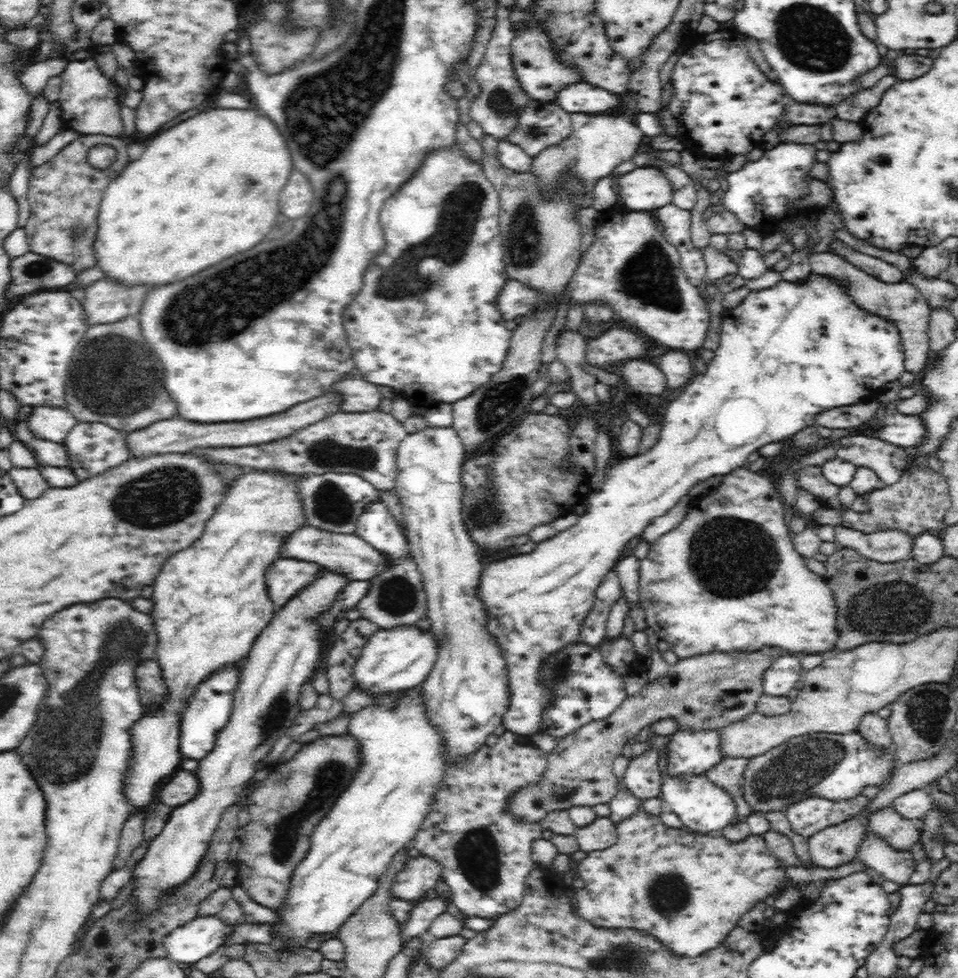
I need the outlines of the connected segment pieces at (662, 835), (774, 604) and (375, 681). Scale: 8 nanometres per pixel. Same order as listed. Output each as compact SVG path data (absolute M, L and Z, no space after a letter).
M642 805L628 818L615 823L615 825L617 828L617 841L614 843L614 846L588 853L588 857L585 860L573 865L578 876L584 881L584 886L580 890L576 890L574 896L577 913L596 927L622 928L622 926L626 926L626 928L646 930L646 932L650 932L652 936L656 936L664 946L670 946L670 953L676 956L695 957L702 954L705 950L720 946L720 944L726 940L726 937L728 937L729 932L732 932L734 926L738 924L742 916L744 916L748 910L754 908L754 904L764 901L768 896L776 896L790 886L791 881L786 874L787 866L770 854L768 847L766 847L766 841L763 839L763 835L750 834L742 838L742 840L729 840L719 833L716 834L716 837L713 837L713 834L697 834L686 828L680 829L662 824L659 816L649 814L644 810Z
M742 466L740 468L732 470L732 472L726 473L722 477L720 484L716 488L713 488L708 494L700 496L697 499L693 499L691 506L689 508L689 511L687 512L687 515L684 517L681 523L676 528L670 530L669 532L666 532L665 534L657 538L654 544L651 544L651 548L646 558L640 559L639 601L646 615L647 627L652 628L652 630L654 630L654 632L656 633L656 635L658 635L660 640L667 642L668 647L670 647L672 652L674 652L674 654L676 654L676 656L679 659L693 658L693 657L701 656L701 655L710 655L713 653L728 653L730 655L735 654L735 653L746 653L746 652L752 653L752 652L760 651L764 647L780 647L781 649L783 649L784 653L798 656L800 658L805 655L821 655L822 656L824 653L833 651L833 649L835 648L835 645L838 643L838 640L839 640L838 629L836 629L837 603L836 603L833 591L830 590L824 578L817 576L816 574L814 574L814 572L807 569L806 564L804 563L803 556L800 556L800 554L798 554L796 550L794 550L792 539L791 539L792 534L789 530L789 525L788 525L788 517L784 516L784 506L785 506L785 503L778 489L774 487L772 482L770 482L770 480L767 477L764 477L763 475L760 475L756 472L752 472L751 470L748 470L747 468Z
M417 625L378 630L370 639L362 642L362 655L356 658L356 664L352 668L354 686L368 690L373 698L382 693L418 688L437 660L436 642L435 634L431 630L422 631Z

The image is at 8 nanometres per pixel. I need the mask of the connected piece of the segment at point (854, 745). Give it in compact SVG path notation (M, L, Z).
M858 731L846 734L810 733L807 735L792 737L777 747L767 750L764 754L749 758L750 761L744 769L741 777L743 797L746 804L763 814L768 810L785 811L788 804L800 802L808 796L821 796L828 800L839 801L854 798L860 795L865 786L876 785L882 787L889 781L892 772L900 764L895 756L894 747L886 748L882 753L880 749L866 742Z

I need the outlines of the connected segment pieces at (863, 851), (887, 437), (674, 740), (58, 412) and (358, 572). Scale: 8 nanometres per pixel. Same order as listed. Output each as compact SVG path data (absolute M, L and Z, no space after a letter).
M866 830L864 840L858 848L859 854L854 862L874 868L885 880L892 880L901 886L908 885L908 880L915 872L916 865L910 850L896 850L877 834Z
M888 403L882 426L876 429L878 438L896 446L913 448L926 438L926 425L918 415L898 412L897 403Z
M677 730L664 750L663 775L704 775L723 756L717 730Z
M52 405L33 407L33 412L28 415L28 429L36 437L58 444L63 442L76 423L71 412Z
M308 524L298 527L294 532L283 538L280 556L282 558L297 558L306 562L315 562L330 569L334 574L346 576L349 581L368 580L379 576L386 570L386 555L374 549L358 535L340 534L314 528Z

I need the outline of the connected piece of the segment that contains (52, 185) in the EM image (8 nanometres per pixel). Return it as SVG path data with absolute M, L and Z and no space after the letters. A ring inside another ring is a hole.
M82 135L64 146L50 162L34 167L28 189L30 218L24 228L30 252L72 265L76 275L96 266L93 242L98 232L101 198L110 181L124 172L128 164L128 147L122 138ZM96 144L108 144L116 149L117 160L108 169L98 170L88 164L88 150ZM77 229L82 232L77 234Z

